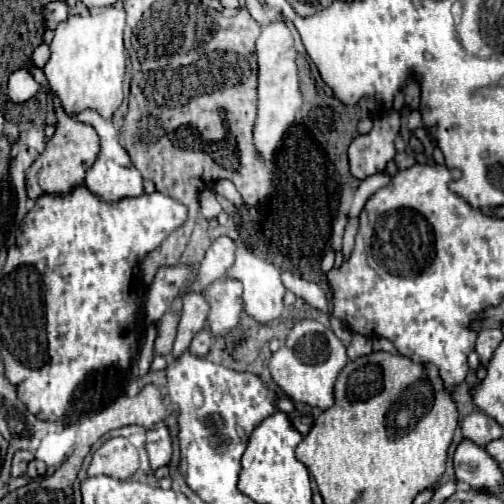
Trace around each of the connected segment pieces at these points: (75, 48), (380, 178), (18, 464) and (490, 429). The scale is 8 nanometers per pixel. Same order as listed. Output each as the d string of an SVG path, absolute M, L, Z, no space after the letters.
M101 7L91 15L69 15L55 29L51 41L51 59L43 67L49 93L61 101L61 107L69 117L85 109L97 111L101 117L111 119L123 101L123 77L125 77L125 47L123 47L123 29L125 29L125 11L119 7Z
M377 173L373 177L367 177L363 179L363 183L359 185L359 189L355 191L353 195L353 205L349 209L349 217L357 217L361 213L361 209L365 207L365 201L381 187L385 187L389 183L389 177L385 173Z
M17 451L15 457L13 457L13 469L11 469L11 475L13 475L13 477L23 475L23 473L27 471L29 461L33 461L33 459L35 459L35 455L33 455L31 451Z
M473 411L461 423L465 439L471 439L475 445L487 445L493 439L501 437L501 425L481 411Z

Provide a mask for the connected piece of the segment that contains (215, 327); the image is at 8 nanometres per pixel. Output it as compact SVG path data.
M231 277L217 279L205 289L205 299L209 303L207 329L213 337L227 337L239 325L241 315L245 315L245 305L241 301L241 283Z

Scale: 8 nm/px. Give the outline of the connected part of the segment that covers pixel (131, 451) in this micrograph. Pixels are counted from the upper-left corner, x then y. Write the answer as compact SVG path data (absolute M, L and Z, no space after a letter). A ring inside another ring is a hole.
M113 437L105 441L95 453L87 469L89 477L107 475L113 479L127 479L139 469L139 453L127 437Z

